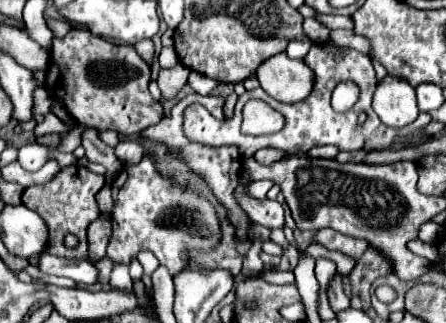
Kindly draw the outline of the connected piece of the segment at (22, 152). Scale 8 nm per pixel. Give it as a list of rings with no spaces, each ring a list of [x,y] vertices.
[[[33,141],[33,143],[19,149],[19,159],[17,161],[27,171],[39,171],[41,165],[47,163],[47,149],[43,149],[43,145]]]

